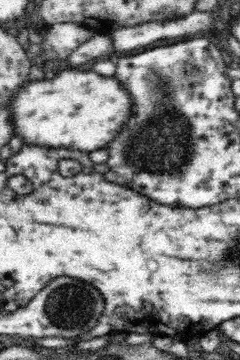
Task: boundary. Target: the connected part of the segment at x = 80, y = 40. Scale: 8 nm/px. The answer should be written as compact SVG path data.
M61 23L47 26L49 28L45 42L46 50L42 56L45 60L58 63L67 59L76 48L82 46L94 36L94 31L77 23Z

